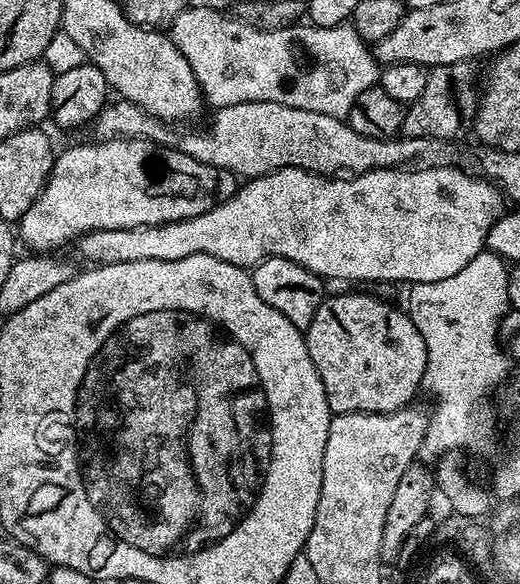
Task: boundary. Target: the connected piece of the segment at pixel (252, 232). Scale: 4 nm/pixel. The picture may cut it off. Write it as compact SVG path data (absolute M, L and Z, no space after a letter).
M453 164L435 165L433 167L399 167L396 169L373 169L367 173L360 173L347 179L342 175L323 175L321 173L309 173L303 169L277 169L268 175L249 178L245 183L239 184L235 193L227 201L222 201L212 211L204 211L204 215L196 215L192 219L173 221L163 225L141 225L131 229L113 229L112 231L96 231L85 233L78 238L76 248L80 256L86 259L94 259L95 266L111 265L121 261L139 261L140 259L160 259L171 261L172 259L184 259L188 255L203 253L212 255L216 259L224 259L224 263L232 263L243 267L259 265L269 257L283 257L292 259L292 263L300 263L308 271L312 271L317 277L334 281L406 281L410 285L416 283L436 283L436 279L448 279L448 275L456 275L463 267L468 267L476 255L480 255L486 249L488 231L492 231L494 224L502 218L504 212L504 194L493 181L475 175L465 168L454 169Z

